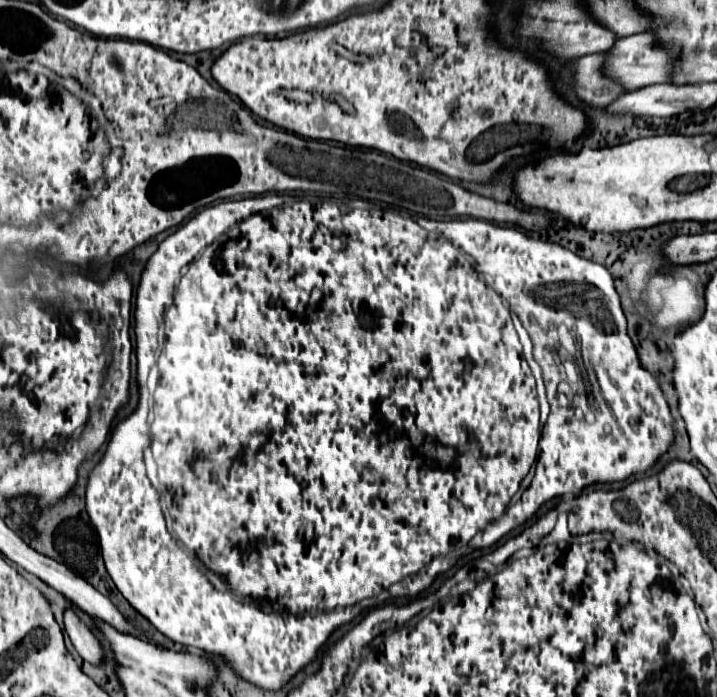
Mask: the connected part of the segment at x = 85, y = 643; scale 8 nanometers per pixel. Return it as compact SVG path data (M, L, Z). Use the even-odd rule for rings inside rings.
M73 608L65 610L65 630L83 660L87 660L95 666L101 664L101 660L105 658L103 644L97 638L97 634L91 630L91 626L87 622L83 622L81 616Z

